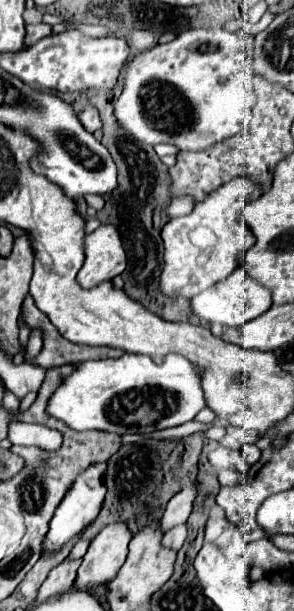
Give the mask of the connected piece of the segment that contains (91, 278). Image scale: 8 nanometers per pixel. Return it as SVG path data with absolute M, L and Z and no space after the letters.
M100 226L84 238L84 266L78 272L78 284L82 288L94 288L120 276L126 268L126 252L116 228Z

